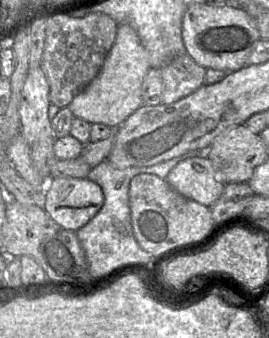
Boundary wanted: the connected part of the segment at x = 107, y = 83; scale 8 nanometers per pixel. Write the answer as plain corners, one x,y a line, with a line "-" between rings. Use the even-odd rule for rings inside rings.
118,24
116,40
106,56
101,70
89,86
73,98
68,108
74,118
81,118
91,125
101,123
112,129
117,129
132,113
143,105
142,83
150,68
148,53
141,44
136,31
127,24

